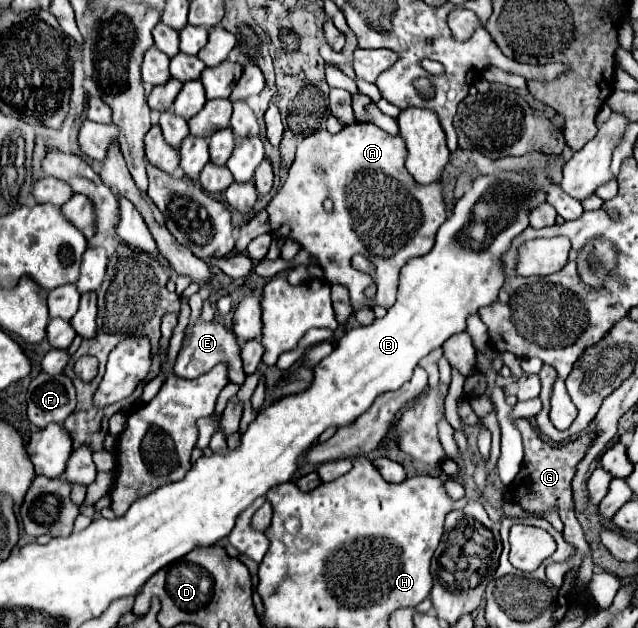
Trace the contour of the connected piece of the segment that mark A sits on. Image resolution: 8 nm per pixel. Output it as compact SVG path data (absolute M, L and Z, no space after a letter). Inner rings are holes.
M353 124L353 128L343 128L337 134L317 130L297 146L297 156L293 166L289 168L285 184L267 204L271 234L283 240L289 238L297 242L309 254L311 262L319 262L329 284L347 286L351 292L353 310L359 310L363 306L391 308L395 304L401 268L407 264L407 260L425 256L433 248L435 234L447 218L447 208L443 200L445 186L439 180L427 186L417 184L413 176L405 170L405 154L407 152L403 138L387 136L375 124ZM327 198L333 200L333 212L323 210L323 200ZM357 252L361 252L375 264L375 278L363 272L353 272L351 256ZM371 284L377 286L377 294L373 298L367 298L365 288Z

